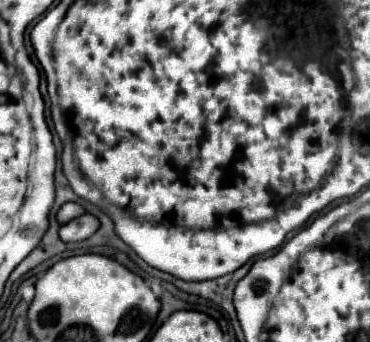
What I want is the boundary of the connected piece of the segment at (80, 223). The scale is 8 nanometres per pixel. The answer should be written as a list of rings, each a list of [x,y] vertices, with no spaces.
[[[84,214],[84,216],[78,216],[76,220],[62,224],[58,234],[60,234],[62,242],[80,242],[80,240],[90,238],[98,230],[98,226],[100,226],[100,222],[96,216]]]

